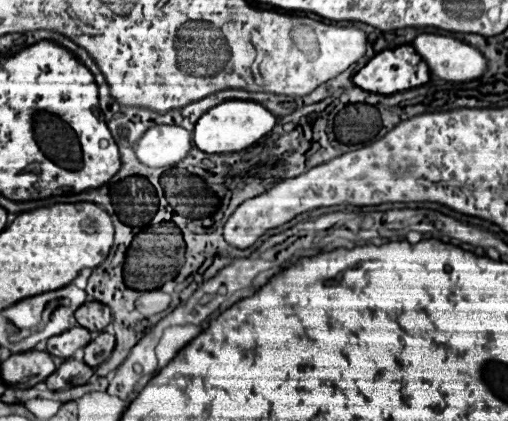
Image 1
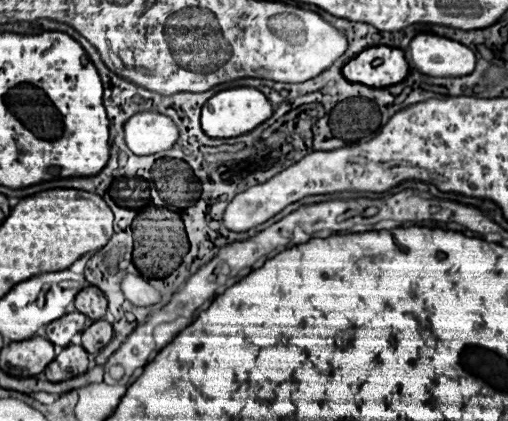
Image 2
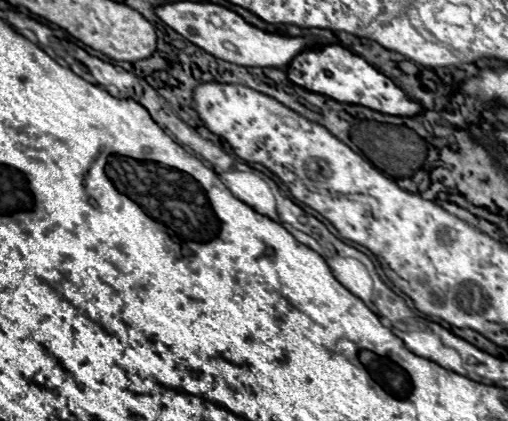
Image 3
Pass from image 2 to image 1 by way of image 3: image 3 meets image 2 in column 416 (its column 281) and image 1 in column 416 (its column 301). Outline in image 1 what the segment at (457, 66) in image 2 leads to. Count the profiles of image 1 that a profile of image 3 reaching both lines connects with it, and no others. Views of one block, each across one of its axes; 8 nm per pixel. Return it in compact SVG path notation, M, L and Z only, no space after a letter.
M420 34L412 46L428 64L430 74L440 80L466 82L480 78L486 70L486 58L476 48L448 36Z

